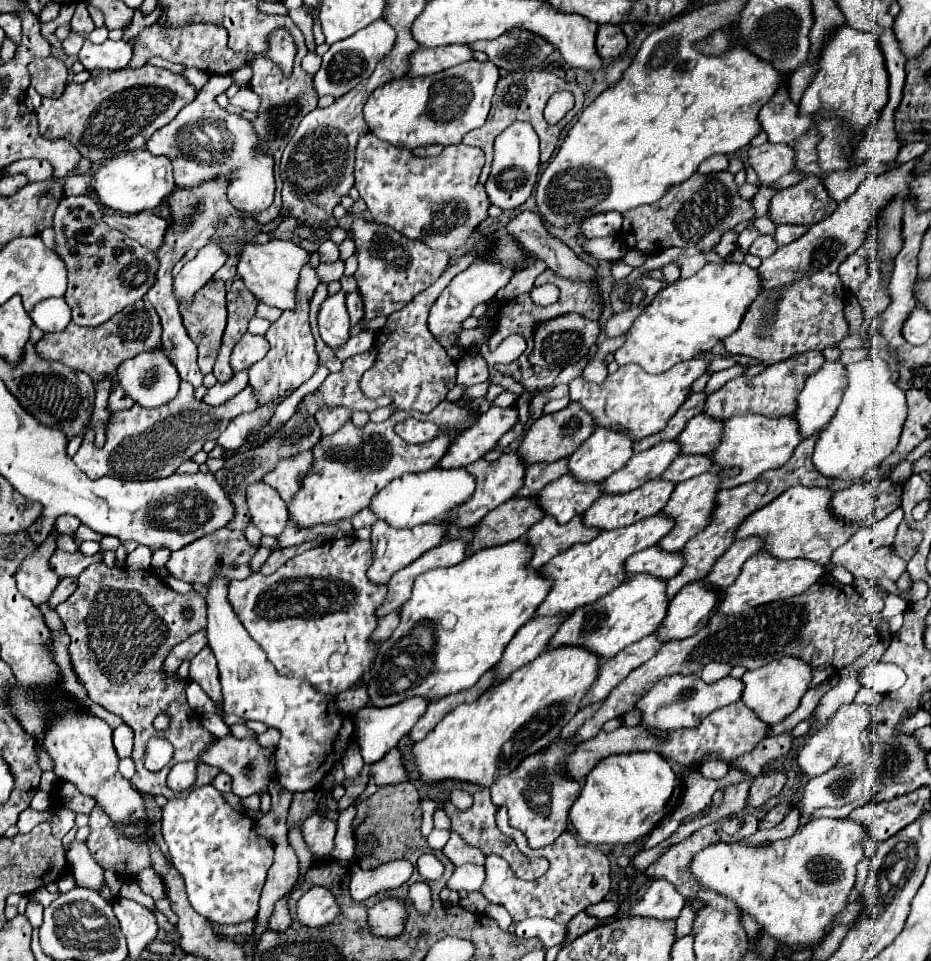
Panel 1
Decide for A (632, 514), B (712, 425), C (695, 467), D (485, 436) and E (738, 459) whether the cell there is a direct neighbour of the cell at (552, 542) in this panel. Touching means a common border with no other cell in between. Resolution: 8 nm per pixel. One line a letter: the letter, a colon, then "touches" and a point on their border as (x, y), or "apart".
A: touches (588, 525)
B: apart
C: apart
D: apart
E: apart

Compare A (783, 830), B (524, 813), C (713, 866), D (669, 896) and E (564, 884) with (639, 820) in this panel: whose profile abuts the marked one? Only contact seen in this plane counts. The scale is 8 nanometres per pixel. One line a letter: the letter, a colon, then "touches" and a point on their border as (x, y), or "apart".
A: apart
B: touches (575, 800)
C: apart
D: apart
E: touches (586, 842)

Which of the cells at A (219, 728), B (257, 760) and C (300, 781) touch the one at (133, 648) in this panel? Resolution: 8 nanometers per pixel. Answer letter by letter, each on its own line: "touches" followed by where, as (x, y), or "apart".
A: touches (206, 728)
B: touches (209, 764)
C: touches (206, 612)

